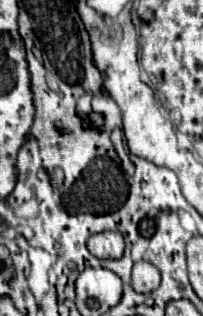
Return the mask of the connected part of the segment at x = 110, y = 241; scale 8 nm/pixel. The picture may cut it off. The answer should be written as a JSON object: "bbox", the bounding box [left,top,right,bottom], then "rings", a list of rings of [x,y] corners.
{"bbox":[88,231,124,259],"rings":[[[104,231],[88,239],[88,251],[98,259],[120,259],[124,255],[124,237],[118,231]]]}

